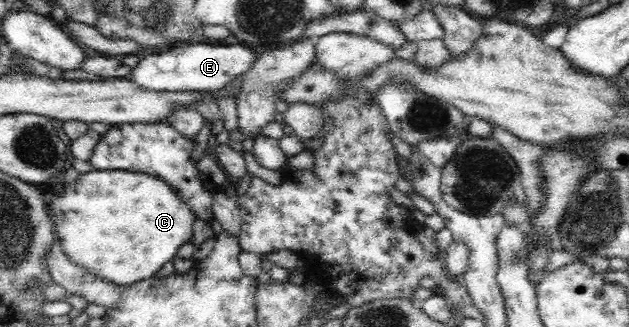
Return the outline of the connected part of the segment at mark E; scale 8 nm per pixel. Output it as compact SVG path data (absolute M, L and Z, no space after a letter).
M193 41L188 47L169 48L157 54L149 54L130 69L126 80L134 82L138 88L154 92L206 92L212 93L226 87L254 64L256 53L250 46L214 45L211 41Z

